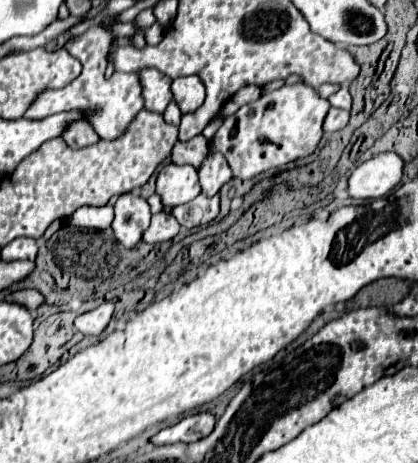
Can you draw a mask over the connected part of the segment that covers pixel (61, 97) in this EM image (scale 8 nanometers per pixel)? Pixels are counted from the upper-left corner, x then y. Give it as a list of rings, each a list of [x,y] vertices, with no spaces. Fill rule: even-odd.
[[[92,25],[86,33],[82,33],[80,37],[70,39],[64,49],[70,55],[76,55],[76,59],[80,59],[82,63],[82,73],[66,87],[62,89],[44,89],[42,93],[38,93],[38,97],[32,101],[30,109],[26,109],[24,117],[26,119],[44,119],[48,115],[54,113],[62,113],[62,111],[72,111],[72,109],[94,109],[94,129],[100,135],[100,139],[118,139],[126,127],[132,123],[132,119],[136,117],[136,113],[140,113],[140,109],[144,107],[142,101],[142,85],[140,85],[140,77],[138,73],[112,73],[110,77],[106,77],[106,57],[108,57],[108,47],[110,47],[110,31],[102,25]]]

